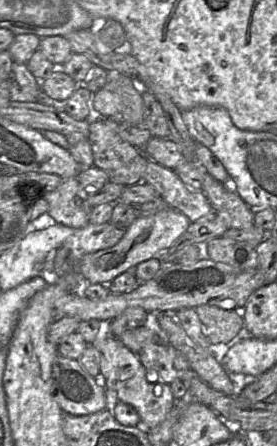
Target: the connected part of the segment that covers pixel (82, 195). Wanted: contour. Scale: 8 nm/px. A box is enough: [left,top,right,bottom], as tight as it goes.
[48,178,90,228]

